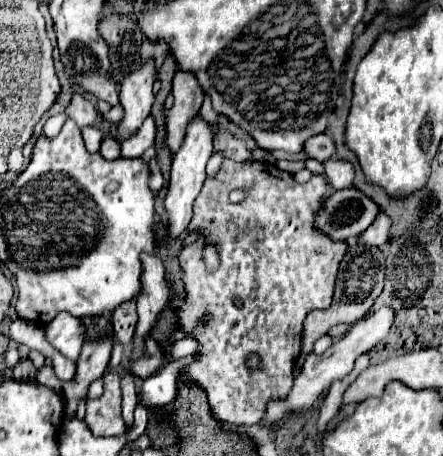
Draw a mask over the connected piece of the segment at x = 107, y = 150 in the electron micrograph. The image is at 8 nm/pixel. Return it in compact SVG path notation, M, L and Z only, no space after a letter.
M104 138L102 146L100 146L100 154L106 158L106 160L114 160L120 156L120 142L114 140L114 138Z

